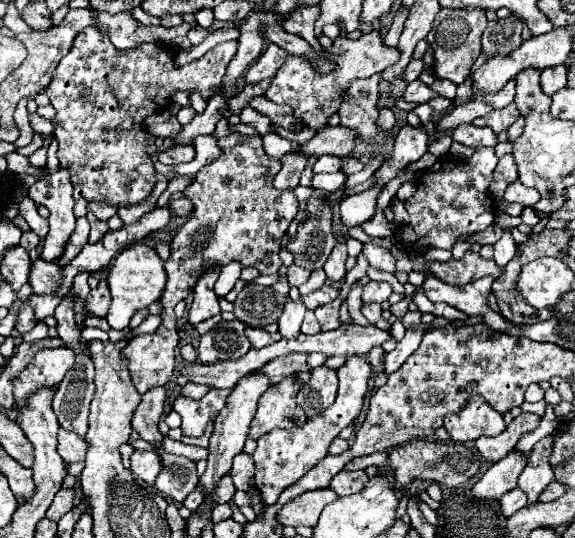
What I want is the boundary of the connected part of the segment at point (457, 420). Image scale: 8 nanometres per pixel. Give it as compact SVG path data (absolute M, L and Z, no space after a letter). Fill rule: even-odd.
M474 394L458 414L444 416L444 428L454 442L472 442L480 436L496 436L504 432L506 422L482 396Z

